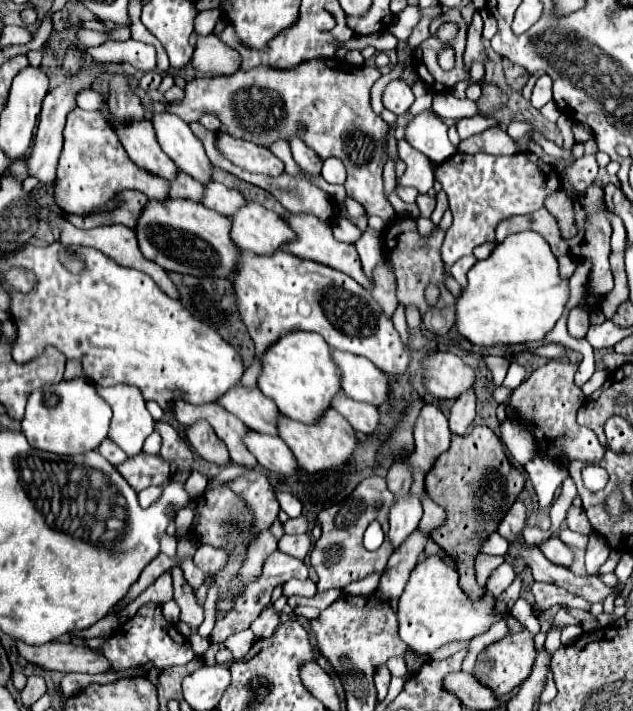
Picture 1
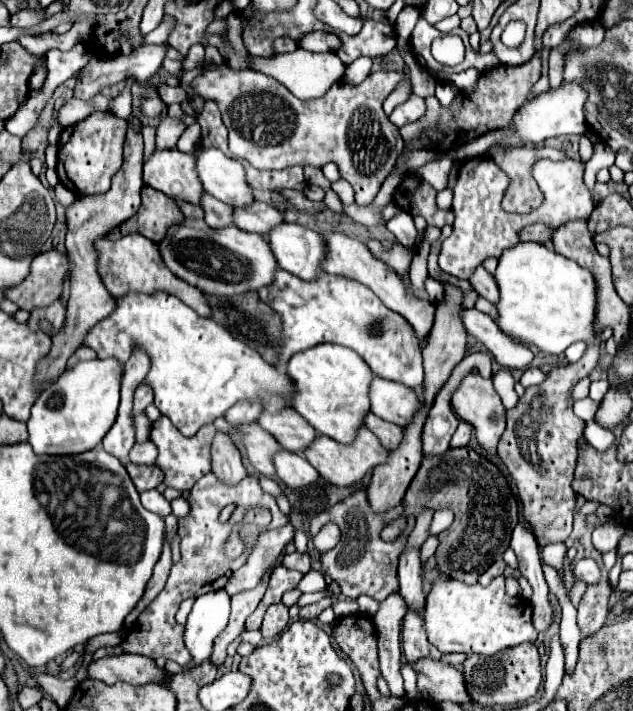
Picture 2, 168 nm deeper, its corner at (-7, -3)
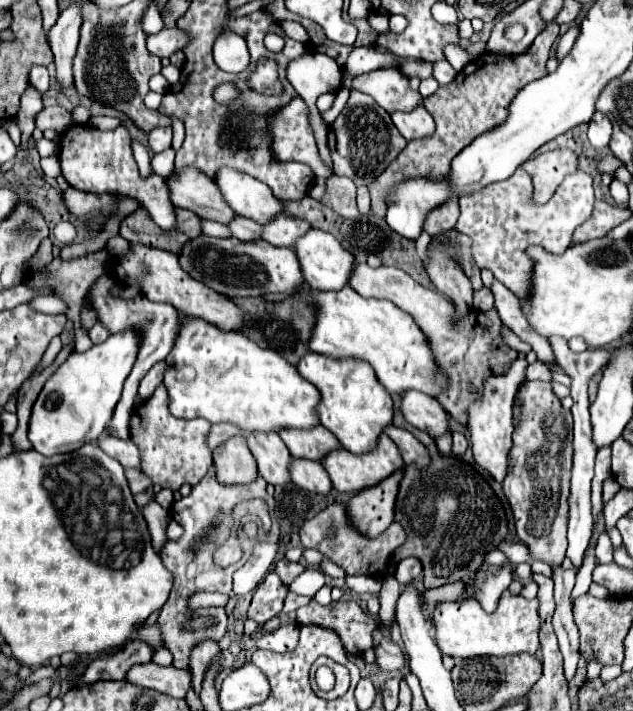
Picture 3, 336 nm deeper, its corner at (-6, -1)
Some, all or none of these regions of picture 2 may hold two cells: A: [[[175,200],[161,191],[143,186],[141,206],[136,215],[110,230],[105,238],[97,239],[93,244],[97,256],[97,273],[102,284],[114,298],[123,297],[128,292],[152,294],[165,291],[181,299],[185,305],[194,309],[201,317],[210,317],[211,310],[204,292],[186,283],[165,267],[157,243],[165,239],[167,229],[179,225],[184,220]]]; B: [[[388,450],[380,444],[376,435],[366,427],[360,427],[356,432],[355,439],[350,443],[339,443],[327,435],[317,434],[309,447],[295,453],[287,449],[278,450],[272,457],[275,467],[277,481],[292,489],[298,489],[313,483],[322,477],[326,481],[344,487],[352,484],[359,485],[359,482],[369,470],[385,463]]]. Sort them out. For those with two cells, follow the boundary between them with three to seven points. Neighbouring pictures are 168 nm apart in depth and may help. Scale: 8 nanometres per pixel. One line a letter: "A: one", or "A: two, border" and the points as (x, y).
A: two, border (105, 238), (116, 240), (123, 234), (132, 231), (139, 232), (156, 243)
B: two, border (299, 453), (310, 465), (319, 476)

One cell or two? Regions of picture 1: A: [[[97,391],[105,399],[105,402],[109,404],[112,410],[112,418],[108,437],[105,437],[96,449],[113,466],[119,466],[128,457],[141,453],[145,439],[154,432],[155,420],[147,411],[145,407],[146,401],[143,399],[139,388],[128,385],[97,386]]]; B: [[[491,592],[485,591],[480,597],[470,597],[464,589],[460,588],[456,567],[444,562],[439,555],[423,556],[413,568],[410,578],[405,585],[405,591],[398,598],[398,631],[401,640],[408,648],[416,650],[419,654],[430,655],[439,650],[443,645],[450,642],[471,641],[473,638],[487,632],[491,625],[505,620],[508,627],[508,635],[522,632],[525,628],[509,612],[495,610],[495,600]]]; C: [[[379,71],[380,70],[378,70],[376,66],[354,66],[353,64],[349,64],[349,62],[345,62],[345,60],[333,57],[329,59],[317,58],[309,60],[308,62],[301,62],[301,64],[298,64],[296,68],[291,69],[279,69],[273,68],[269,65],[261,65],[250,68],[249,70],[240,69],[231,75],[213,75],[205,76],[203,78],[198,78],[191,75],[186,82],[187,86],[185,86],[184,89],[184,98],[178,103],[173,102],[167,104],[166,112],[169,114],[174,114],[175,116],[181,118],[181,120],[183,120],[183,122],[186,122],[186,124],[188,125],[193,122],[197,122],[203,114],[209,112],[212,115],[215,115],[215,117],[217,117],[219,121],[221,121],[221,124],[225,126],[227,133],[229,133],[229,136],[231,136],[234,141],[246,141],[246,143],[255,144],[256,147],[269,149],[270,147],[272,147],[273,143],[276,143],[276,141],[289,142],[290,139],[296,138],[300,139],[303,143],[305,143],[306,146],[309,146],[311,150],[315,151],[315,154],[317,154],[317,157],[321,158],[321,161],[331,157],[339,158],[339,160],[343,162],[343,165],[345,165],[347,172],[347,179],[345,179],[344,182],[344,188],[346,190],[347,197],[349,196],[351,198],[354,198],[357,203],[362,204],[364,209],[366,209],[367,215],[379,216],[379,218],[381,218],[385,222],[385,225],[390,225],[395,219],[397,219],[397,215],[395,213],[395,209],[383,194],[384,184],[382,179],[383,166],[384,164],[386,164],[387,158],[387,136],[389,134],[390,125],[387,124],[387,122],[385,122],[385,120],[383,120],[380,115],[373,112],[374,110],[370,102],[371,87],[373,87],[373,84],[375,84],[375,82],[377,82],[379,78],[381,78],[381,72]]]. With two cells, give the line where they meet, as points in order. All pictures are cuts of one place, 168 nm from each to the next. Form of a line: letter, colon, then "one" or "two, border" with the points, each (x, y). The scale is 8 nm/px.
A: two, border (108, 437), (119, 447), (127, 457)
B: one
C: one

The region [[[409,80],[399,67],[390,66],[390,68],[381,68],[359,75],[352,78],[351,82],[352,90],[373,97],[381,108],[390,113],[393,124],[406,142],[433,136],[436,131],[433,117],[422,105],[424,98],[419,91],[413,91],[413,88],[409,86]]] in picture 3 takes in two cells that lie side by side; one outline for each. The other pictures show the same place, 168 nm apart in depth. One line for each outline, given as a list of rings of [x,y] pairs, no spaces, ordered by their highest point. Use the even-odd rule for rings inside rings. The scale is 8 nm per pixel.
[[[397,66],[373,70],[352,78],[352,90],[375,99],[387,113],[411,112],[423,104],[419,91],[409,86],[409,78]]]
[[[420,105],[411,112],[390,114],[391,120],[406,142],[433,136],[436,126],[425,106]]]

